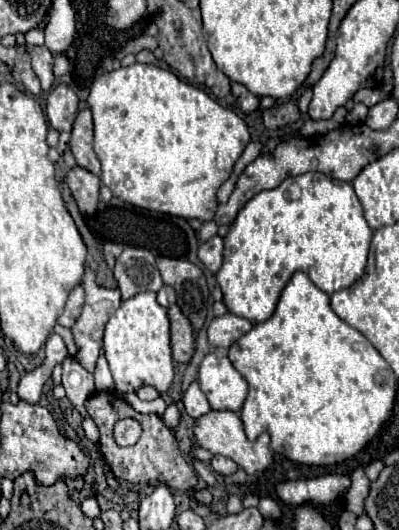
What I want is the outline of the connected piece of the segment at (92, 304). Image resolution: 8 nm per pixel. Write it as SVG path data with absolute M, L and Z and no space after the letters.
M89 267L85 269L83 287L85 287L87 299L85 299L85 307L83 307L81 317L73 325L73 335L75 335L75 343L79 347L77 361L87 371L95 371L97 357L99 357L99 339L103 337L103 329L105 329L107 319L121 305L121 291L99 287L95 283L95 275Z

